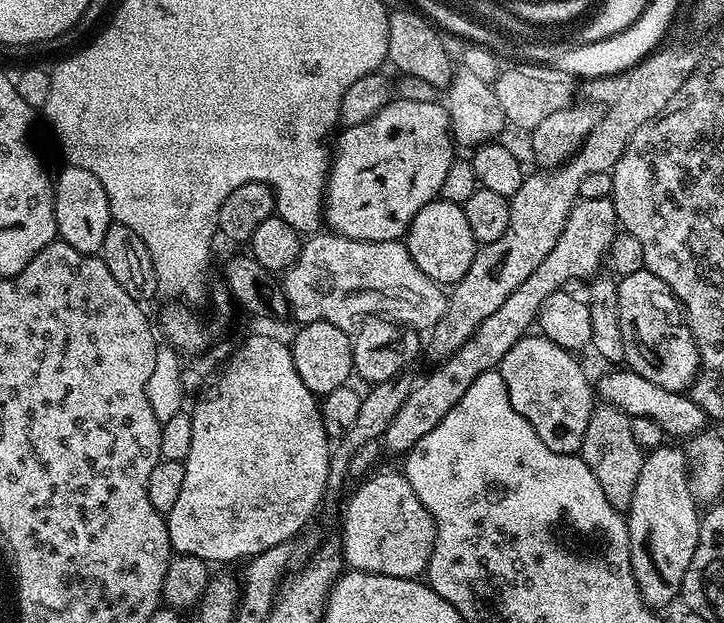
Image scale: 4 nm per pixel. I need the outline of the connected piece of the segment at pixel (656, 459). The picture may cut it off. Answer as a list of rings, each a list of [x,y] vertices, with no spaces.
[[[661,446],[647,453],[642,462],[642,470],[638,470],[638,482],[634,485],[634,498],[626,513],[628,537],[630,538],[630,566],[634,570],[636,585],[640,597],[649,606],[668,604],[680,596],[680,587],[684,581],[686,570],[690,570],[690,558],[694,558],[694,546],[698,544],[698,526],[701,513],[696,512],[698,501],[692,495],[692,487],[688,481],[688,457],[676,448]]]

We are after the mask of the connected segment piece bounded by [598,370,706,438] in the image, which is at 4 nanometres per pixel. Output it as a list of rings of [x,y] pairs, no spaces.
[[[608,370],[608,373],[601,378],[600,384],[598,380],[598,396],[603,403],[622,410],[630,418],[643,418],[658,425],[661,433],[667,435],[669,432],[672,436],[691,438],[706,428],[706,417],[702,406],[698,406],[691,395],[662,390],[662,386],[654,386],[654,382],[642,378],[642,374],[631,370]]]

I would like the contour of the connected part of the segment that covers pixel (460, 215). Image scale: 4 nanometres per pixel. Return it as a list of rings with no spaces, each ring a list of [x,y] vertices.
[[[439,198],[431,200],[422,206],[422,210],[418,210],[418,214],[414,214],[406,233],[406,243],[410,258],[414,258],[418,270],[441,286],[451,286],[460,281],[462,274],[470,270],[470,262],[474,262],[478,247],[474,233],[466,223],[463,207]]]

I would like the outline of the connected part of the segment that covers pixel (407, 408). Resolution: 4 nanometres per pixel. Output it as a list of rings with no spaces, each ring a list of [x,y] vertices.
[[[577,199],[566,218],[562,234],[558,234],[558,242],[554,242],[554,250],[546,254],[542,266],[538,266],[538,270],[534,270],[534,274],[530,274],[530,278],[526,278],[526,282],[522,282],[522,286],[518,286],[518,290],[514,290],[514,294],[510,294],[510,298],[506,298],[506,302],[502,302],[502,306],[498,306],[498,310],[494,310],[494,314],[490,314],[490,318],[486,318],[486,322],[482,322],[474,334],[470,334],[467,342],[453,356],[439,361],[433,367],[436,369],[421,384],[413,387],[406,402],[402,402],[398,414],[394,414],[390,426],[386,426],[382,437],[383,447],[387,451],[389,448],[392,452],[406,454],[418,446],[418,442],[422,442],[422,438],[426,438],[426,434],[430,434],[430,430],[434,430],[434,426],[438,426],[438,422],[442,422],[442,418],[446,418],[446,414],[458,406],[462,394],[470,390],[474,378],[483,372],[499,369],[510,346],[529,335],[531,328],[528,327],[537,323],[542,302],[546,302],[550,294],[571,285],[568,284],[571,280],[587,281],[601,271],[600,263],[605,263],[617,231],[615,199]]]

